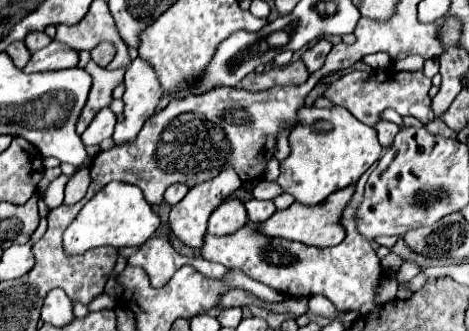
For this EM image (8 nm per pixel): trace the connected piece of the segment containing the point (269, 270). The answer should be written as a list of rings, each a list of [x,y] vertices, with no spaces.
[[[375,164],[359,178],[355,193],[343,211],[342,224],[347,233],[343,243],[325,249],[309,247],[305,243],[267,237],[257,231],[257,223],[247,223],[239,231],[225,237],[205,235],[201,257],[207,261],[221,263],[227,269],[241,269],[251,279],[269,285],[285,295],[295,295],[295,297],[325,295],[337,307],[337,311],[357,311],[361,315],[377,313],[379,305],[375,303],[373,293],[375,293],[375,285],[383,277],[383,269],[379,265],[379,257],[375,255],[371,243],[359,237],[355,221],[356,210],[362,202],[364,187],[373,167]]]

